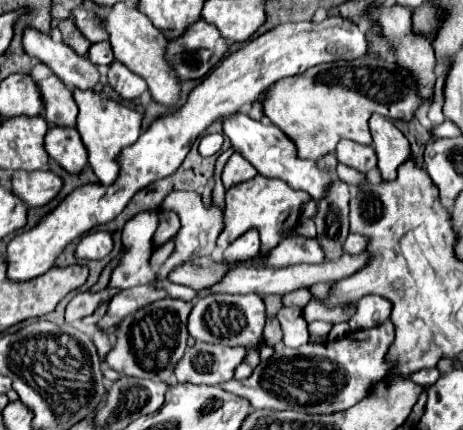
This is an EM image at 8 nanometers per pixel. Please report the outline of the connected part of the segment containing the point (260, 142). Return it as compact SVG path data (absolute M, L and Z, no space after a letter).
M236 112L222 120L222 132L224 132L224 136L228 136L232 148L236 152L240 152L260 174L264 174L268 178L280 178L280 180L288 182L290 188L308 192L314 200L320 200L324 196L328 184L332 182L332 176L328 172L320 172L312 160L300 160L296 156L296 148L294 148L292 140L288 140L288 136L284 132L280 132L274 124L264 124L264 122L252 120L250 116L246 116L242 112Z

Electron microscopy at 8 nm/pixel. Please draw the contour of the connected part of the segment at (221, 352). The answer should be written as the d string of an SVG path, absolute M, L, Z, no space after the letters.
M196 342L178 362L174 376L178 382L192 384L222 384L232 380L234 368L242 362L246 348L214 346Z

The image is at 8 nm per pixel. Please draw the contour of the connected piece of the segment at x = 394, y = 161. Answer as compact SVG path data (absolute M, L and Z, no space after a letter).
M372 114L370 132L372 132L372 148L376 150L382 178L394 180L396 168L410 158L410 144L406 136L396 128L396 124L384 116Z

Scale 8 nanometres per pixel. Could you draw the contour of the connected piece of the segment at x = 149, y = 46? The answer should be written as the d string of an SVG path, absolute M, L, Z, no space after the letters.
M84 2L84 8L88 12L92 12L94 18L108 32L114 58L146 80L148 90L150 90L150 94L156 102L160 102L164 106L170 106L178 98L180 80L178 80L176 72L164 60L164 48L166 48L166 42L168 42L166 36L158 28L154 28L152 22L142 12L138 12L136 8L132 8L128 4L114 4L112 8L104 8L100 4Z

